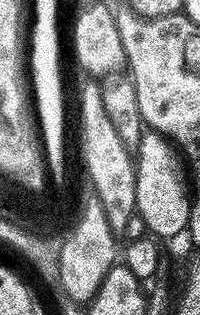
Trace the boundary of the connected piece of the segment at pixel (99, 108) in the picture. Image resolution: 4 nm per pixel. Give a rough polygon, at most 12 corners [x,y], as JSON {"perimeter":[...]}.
{"perimeter":[[101,88],[80,97],[80,149],[91,188],[120,235],[136,213],[131,150]]}

